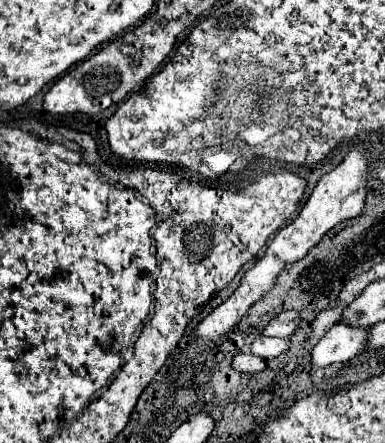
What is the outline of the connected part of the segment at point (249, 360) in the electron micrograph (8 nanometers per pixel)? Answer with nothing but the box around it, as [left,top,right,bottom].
[231,352,265,374]

